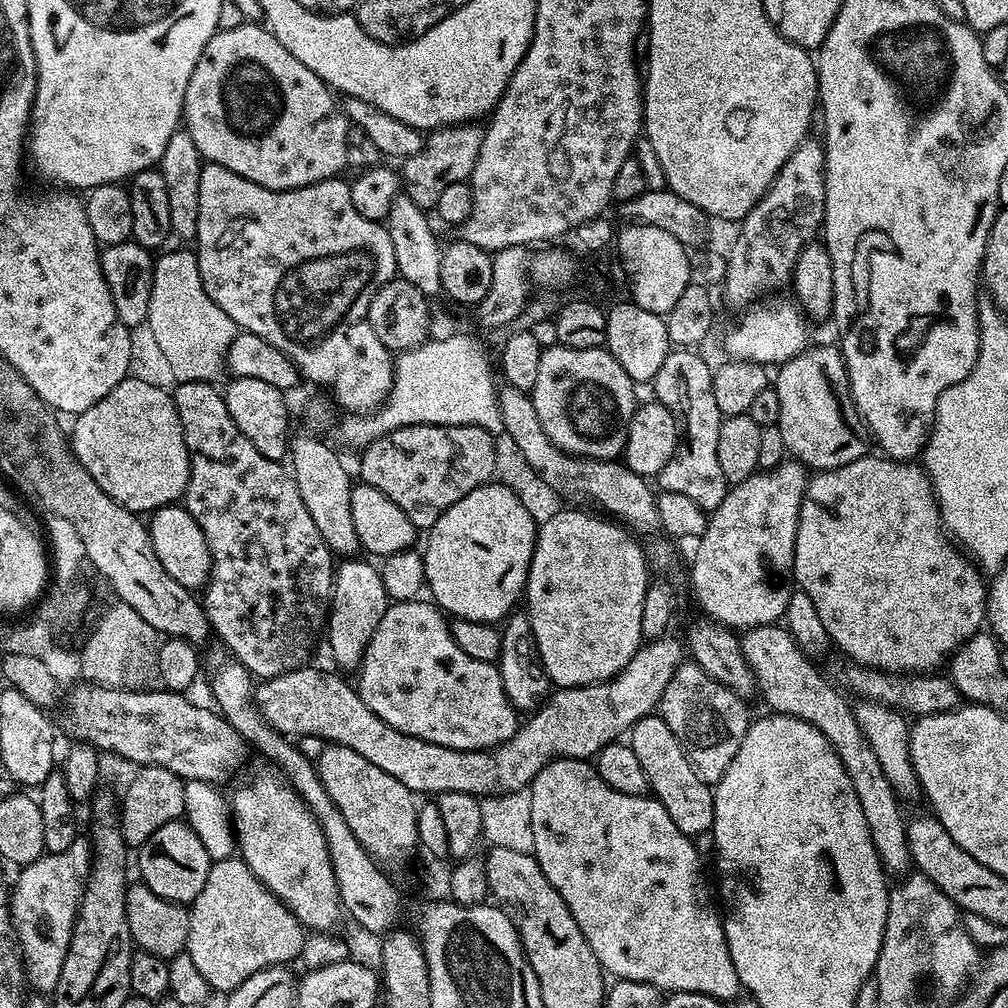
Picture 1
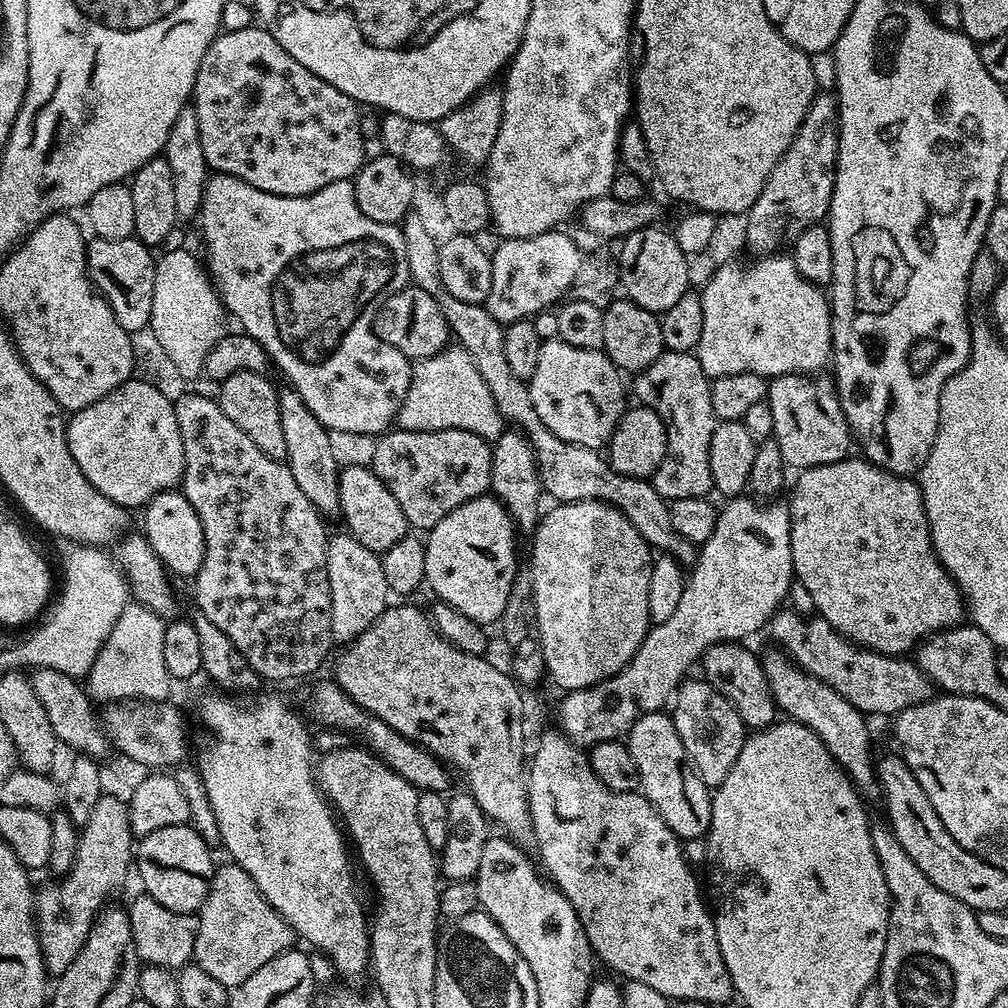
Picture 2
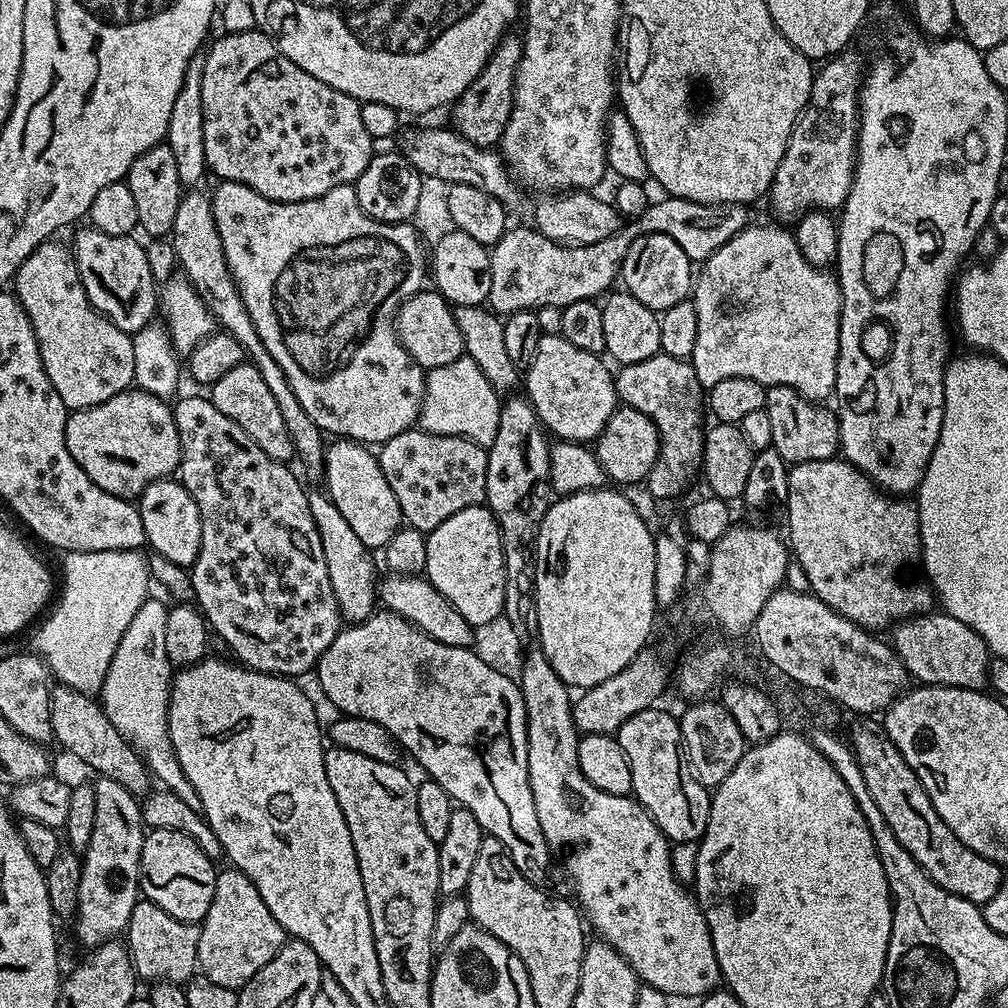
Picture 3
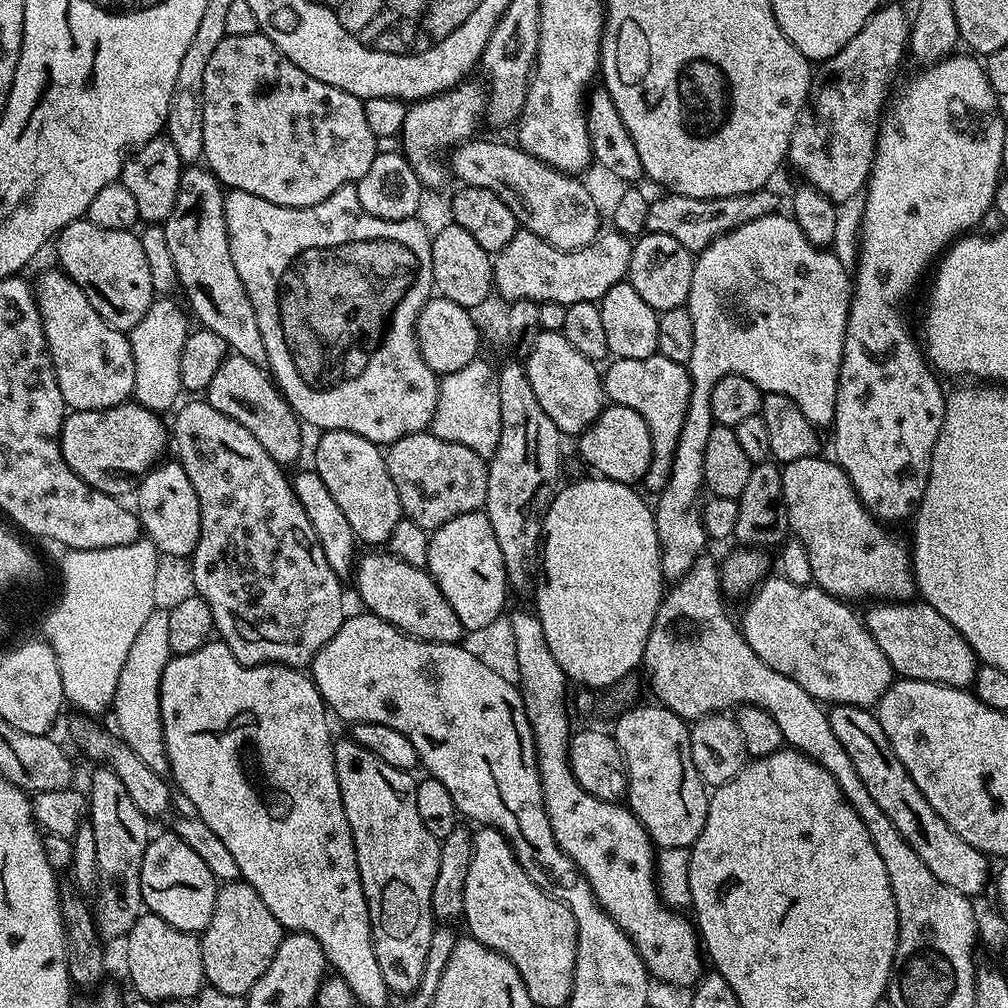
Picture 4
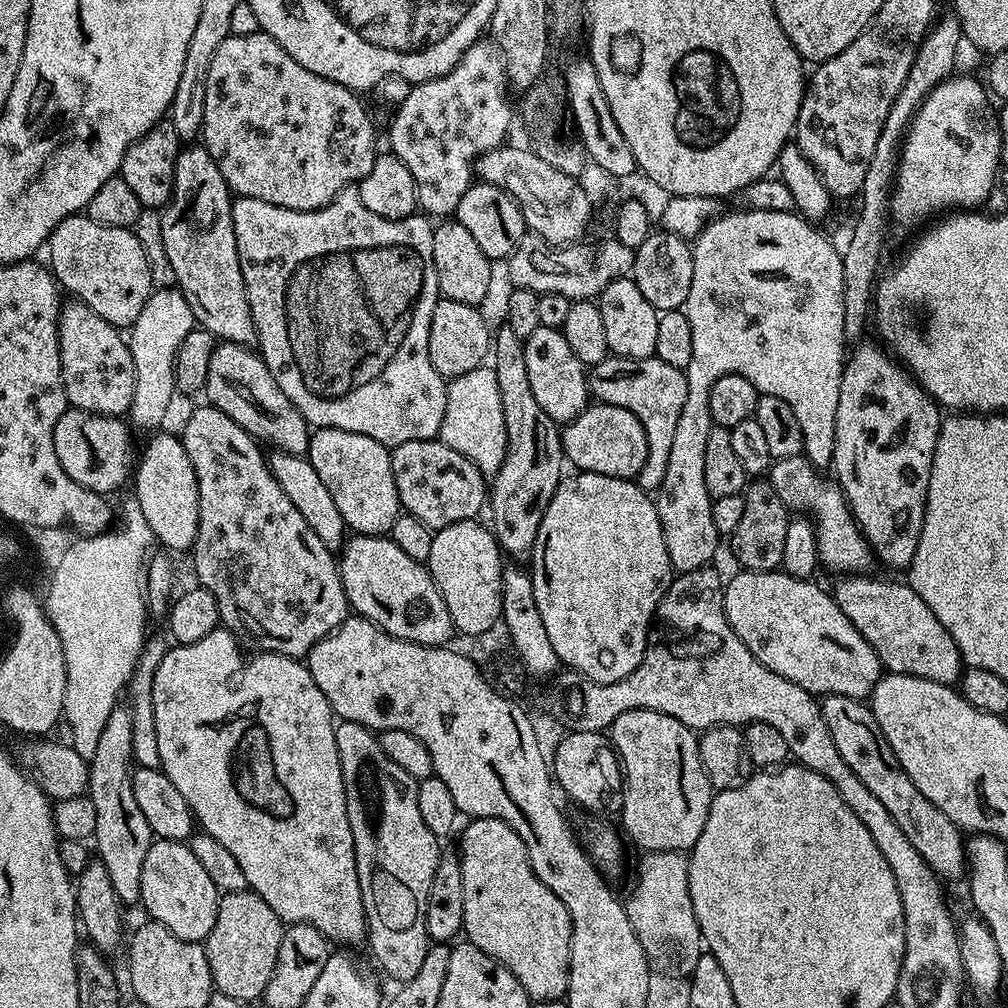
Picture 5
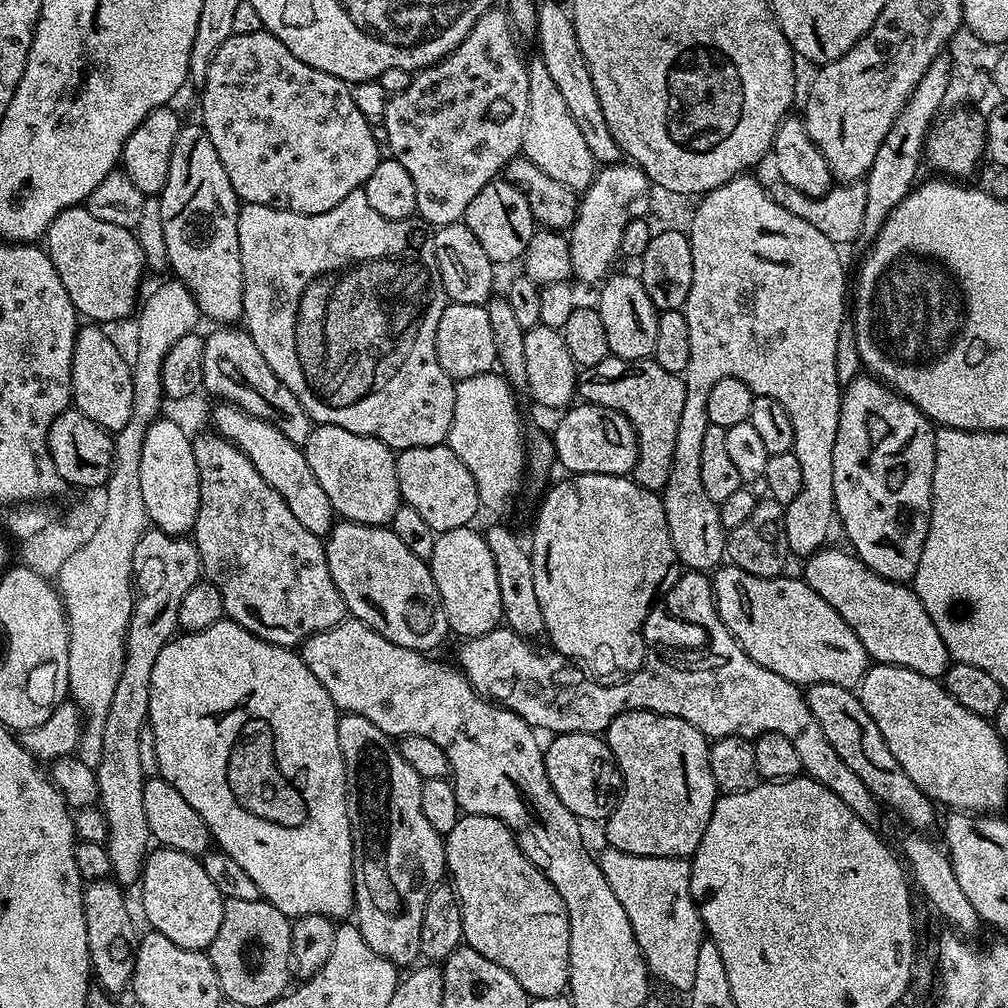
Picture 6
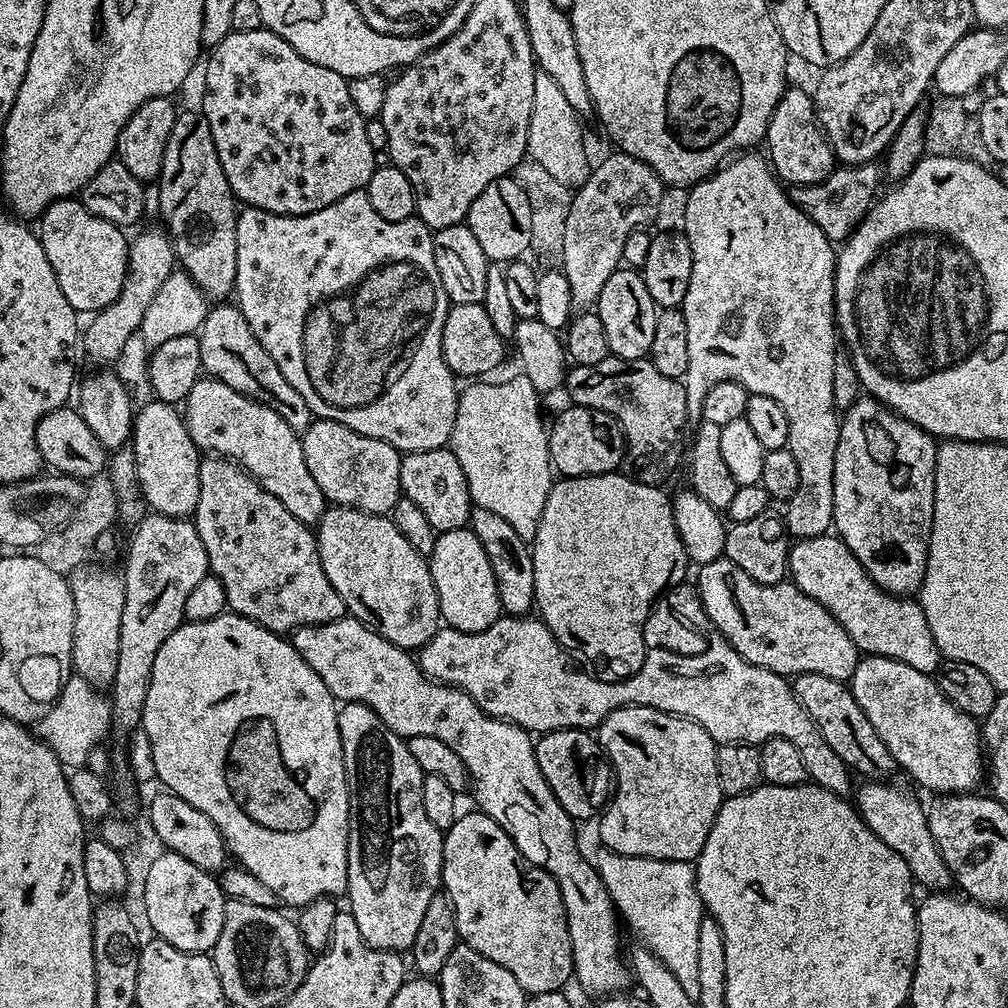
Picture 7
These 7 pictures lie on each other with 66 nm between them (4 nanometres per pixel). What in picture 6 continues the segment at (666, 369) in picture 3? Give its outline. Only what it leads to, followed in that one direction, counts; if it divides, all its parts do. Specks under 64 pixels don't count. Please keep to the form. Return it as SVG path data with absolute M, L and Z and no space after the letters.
M609 354L598 366L579 369L576 396L581 401L618 410L626 417L636 431L638 442L638 458L630 473L631 479L646 490L663 493L674 462L674 441L678 435L678 418L682 418L682 402L686 402L683 379L670 370L662 370L655 359L623 360Z

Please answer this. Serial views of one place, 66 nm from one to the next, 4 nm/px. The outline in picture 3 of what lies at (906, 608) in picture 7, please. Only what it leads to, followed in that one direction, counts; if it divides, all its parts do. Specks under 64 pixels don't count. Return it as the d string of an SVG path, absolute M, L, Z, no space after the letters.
M932 610L927 614L910 616L907 620L899 621L891 629L890 643L896 649L898 658L906 666L909 677L924 686L937 688L974 688L983 689L988 683L988 661L990 653L986 642L966 622L958 622L958 618L949 616L943 610Z

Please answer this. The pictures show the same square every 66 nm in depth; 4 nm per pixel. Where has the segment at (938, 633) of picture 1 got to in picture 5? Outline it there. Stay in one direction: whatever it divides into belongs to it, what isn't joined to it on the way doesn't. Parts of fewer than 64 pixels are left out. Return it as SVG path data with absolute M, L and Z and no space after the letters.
M801 454L794 458L773 460L772 467L766 473L768 483L778 490L778 498L782 498L789 510L796 514L807 514L816 525L818 538L818 554L823 567L833 568L836 574L864 574L874 564L874 553L868 545L856 519L848 509L844 491L835 479L826 477L821 469L816 468L808 461L807 456Z

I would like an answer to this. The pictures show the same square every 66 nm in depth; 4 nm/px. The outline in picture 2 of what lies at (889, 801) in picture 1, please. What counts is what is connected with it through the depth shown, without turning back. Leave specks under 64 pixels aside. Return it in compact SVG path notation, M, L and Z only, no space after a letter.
M787 652L763 653L762 663L772 697L776 699L777 709L785 717L804 724L830 750L830 754L842 766L842 770L852 779L852 784L865 801L871 802L880 796L880 781L876 778L876 760L872 756L872 736L868 733L865 713L859 712L854 705L846 702L838 690L826 686L818 678L802 669L788 657Z

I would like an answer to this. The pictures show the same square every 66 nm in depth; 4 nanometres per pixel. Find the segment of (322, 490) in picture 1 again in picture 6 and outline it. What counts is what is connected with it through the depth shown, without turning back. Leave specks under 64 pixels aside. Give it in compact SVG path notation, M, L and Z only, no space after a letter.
M201 123L181 125L170 154L166 186L160 192L159 198L171 275L184 284L186 290L190 290L205 321L213 320L211 323L216 326L235 325L244 314L244 275L242 254L238 250L238 218L242 201L236 195L234 186L230 186L230 178L227 177L218 152Z

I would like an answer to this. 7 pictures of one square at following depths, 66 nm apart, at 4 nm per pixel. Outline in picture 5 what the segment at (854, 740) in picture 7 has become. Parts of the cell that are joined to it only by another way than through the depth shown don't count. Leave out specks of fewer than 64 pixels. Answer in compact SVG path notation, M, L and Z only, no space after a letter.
M826 696L820 709L822 718L826 718L826 726L830 726L830 738L834 738L834 746L838 746L838 754L842 754L846 766L850 766L850 770L854 770L859 780L874 793L874 798L886 806L890 818L898 822L910 846L922 854L937 877L945 881L956 880L959 876L961 879L966 872L966 844L961 829L950 822L950 818L934 806L934 802L924 797L914 782L910 782L910 774L902 770L902 762L898 762L890 742L886 742L871 707L865 701L854 698Z

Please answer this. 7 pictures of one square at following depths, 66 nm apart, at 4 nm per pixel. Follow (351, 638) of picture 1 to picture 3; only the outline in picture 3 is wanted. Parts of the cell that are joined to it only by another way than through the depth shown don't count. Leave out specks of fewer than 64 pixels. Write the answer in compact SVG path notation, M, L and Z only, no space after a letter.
M319 491L308 492L308 505L310 506L310 514L314 518L314 526L318 526L322 554L326 554L326 570L330 570L330 586L334 586L334 598L340 607L341 621L348 624L360 624L367 616L372 615L378 604L378 575L376 576L376 564L372 561L374 552L359 540L358 534L354 534L354 529L346 523L346 518L342 518L342 513L338 510L338 506L334 506L327 491Z

